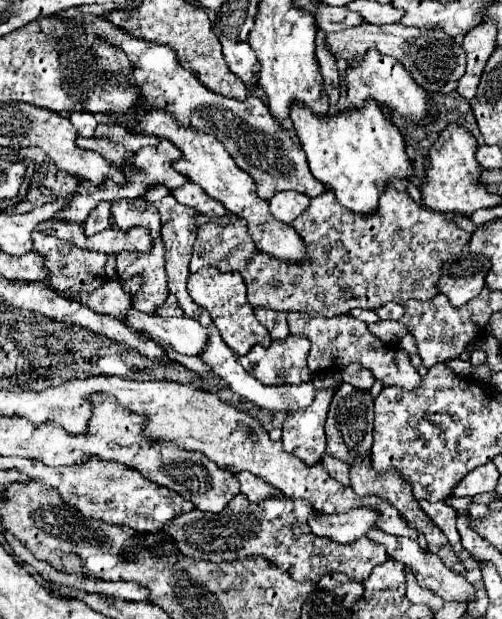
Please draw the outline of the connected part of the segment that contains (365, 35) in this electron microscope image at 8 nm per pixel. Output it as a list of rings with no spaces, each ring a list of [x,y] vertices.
[[[364,23],[354,29],[328,33],[328,47],[334,51],[334,55],[340,55],[346,59],[348,65],[356,63],[358,57],[362,57],[368,49],[378,49],[382,55],[394,57],[398,63],[410,71],[414,81],[422,85],[428,93],[440,91],[444,83],[458,81],[466,69],[466,51],[462,49],[462,43],[442,29],[418,29],[418,27],[406,27],[406,25],[372,25]]]

